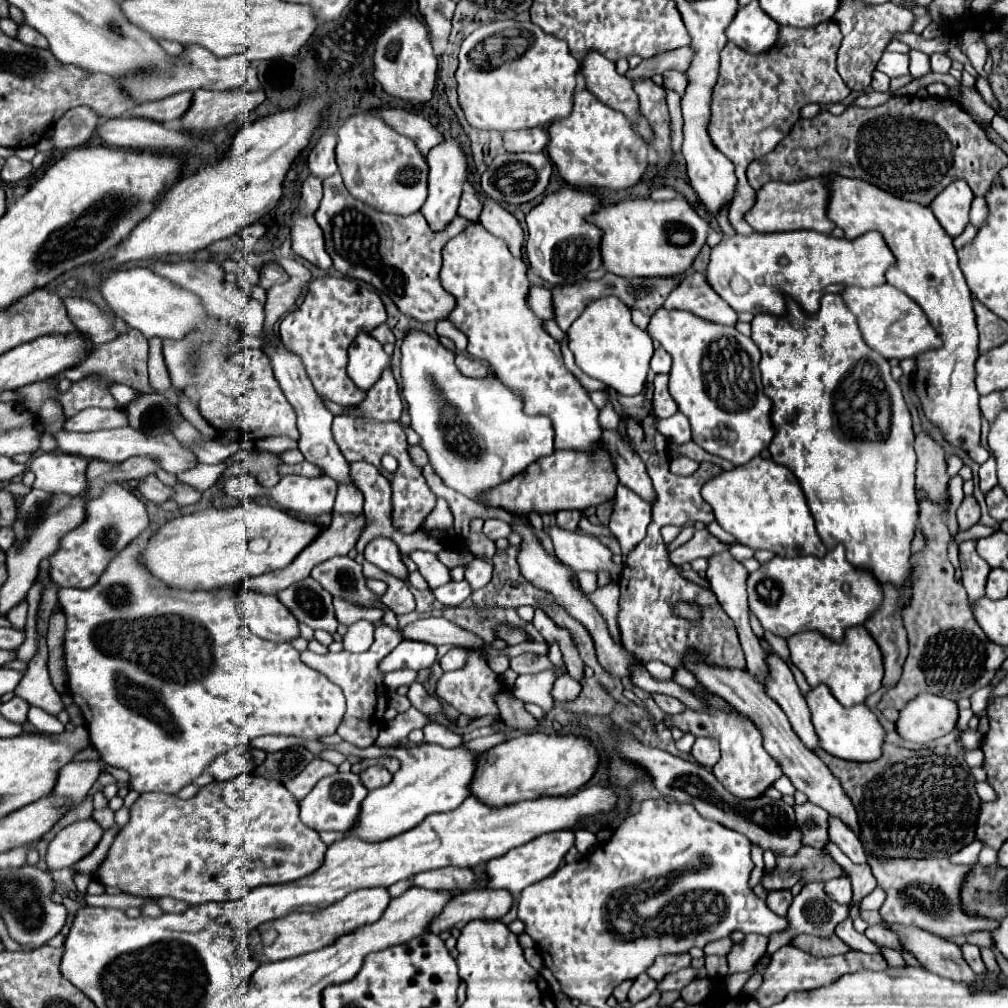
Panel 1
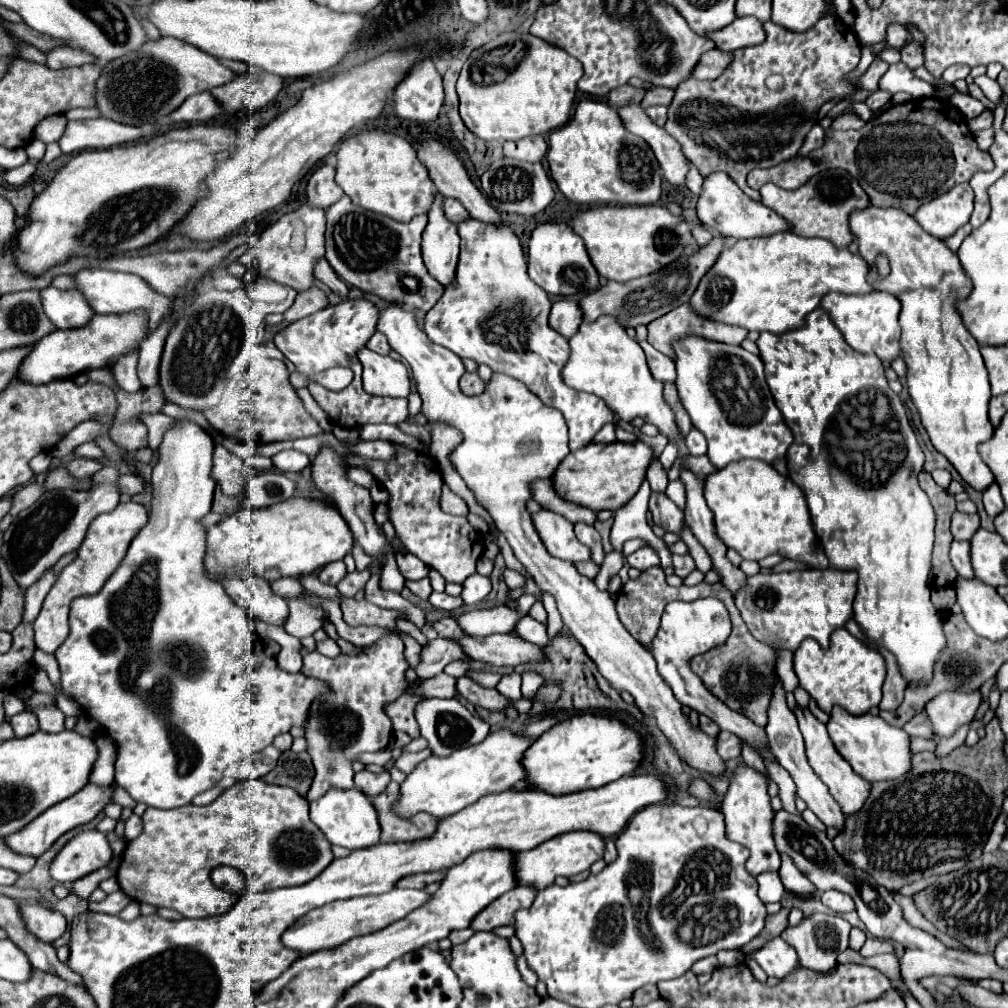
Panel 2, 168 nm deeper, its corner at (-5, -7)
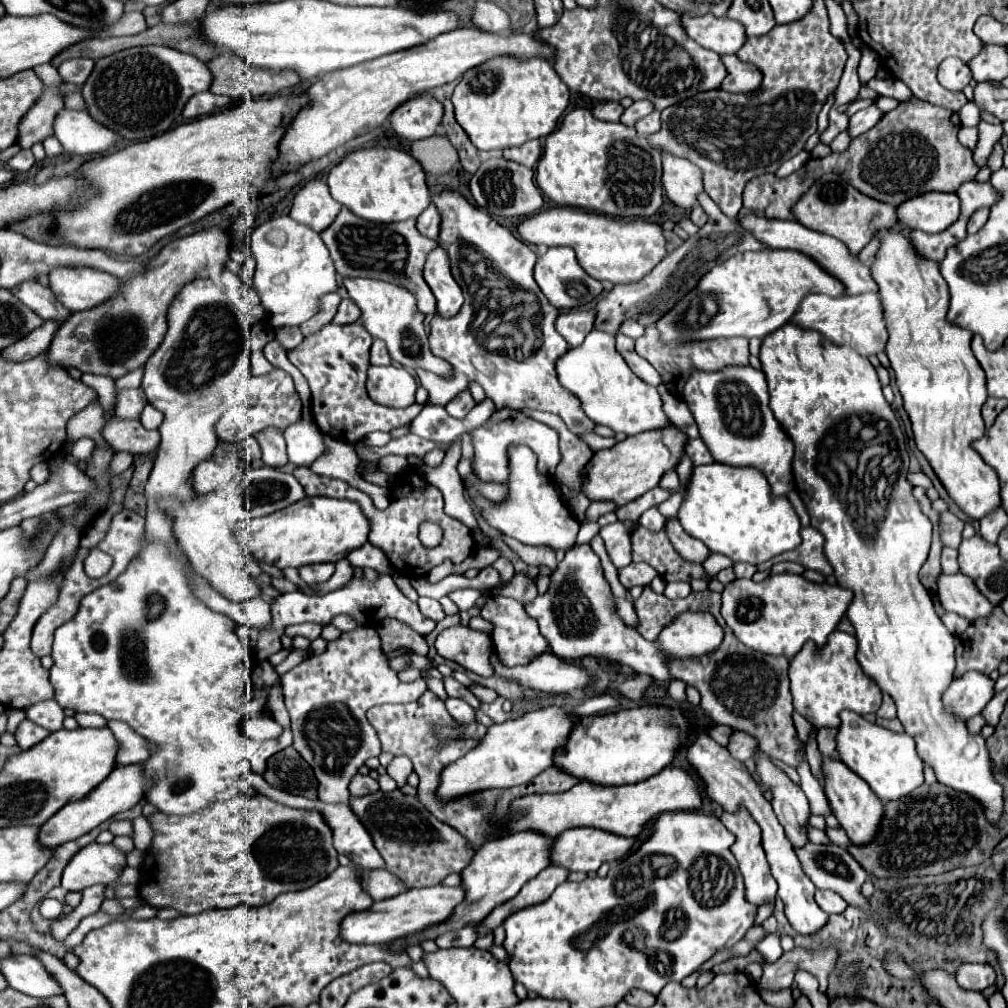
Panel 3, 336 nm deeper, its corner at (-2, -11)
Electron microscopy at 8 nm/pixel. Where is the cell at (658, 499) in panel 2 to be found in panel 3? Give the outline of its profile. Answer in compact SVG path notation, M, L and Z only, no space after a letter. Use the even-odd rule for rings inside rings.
M673 518L673 520L667 520L665 522L667 526L667 534L669 534L669 540L671 544L675 546L675 550L681 554L681 558L685 560L691 560L691 562L705 562L707 556L709 556L709 550L705 548L705 544L701 544L701 540L685 534L685 530L681 528L679 520Z

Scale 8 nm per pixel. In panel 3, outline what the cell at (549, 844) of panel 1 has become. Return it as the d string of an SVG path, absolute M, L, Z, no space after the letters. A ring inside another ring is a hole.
M571 828L569 832L563 832L561 836L557 836L551 858L553 858L553 864L561 864L571 872L597 872L597 868L603 862L615 862L615 860L621 860L625 854L629 854L633 844L635 844L635 838L613 836L613 832L601 832L597 828Z

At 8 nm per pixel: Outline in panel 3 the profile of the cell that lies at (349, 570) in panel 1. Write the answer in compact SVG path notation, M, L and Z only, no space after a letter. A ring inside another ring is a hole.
M333 562L306 565L299 568L299 576L301 576L301 580L307 582L307 584L327 582L334 572L335 563Z

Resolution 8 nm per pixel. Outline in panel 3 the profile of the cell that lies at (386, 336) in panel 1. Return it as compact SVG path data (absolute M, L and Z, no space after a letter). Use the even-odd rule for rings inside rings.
M375 340L373 346L371 346L371 364L373 366L389 366L393 360L385 348L385 342L381 340Z

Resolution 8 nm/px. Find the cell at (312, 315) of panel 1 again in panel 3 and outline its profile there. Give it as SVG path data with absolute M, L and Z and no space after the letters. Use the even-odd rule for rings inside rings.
M331 322L321 332L307 336L297 348L289 350L291 362L303 372L309 382L311 414L315 424L325 436L345 444L357 444L375 430L391 432L393 428L405 426L423 410L423 404L421 408L385 408L369 398L365 382L367 370L371 366L371 344L371 334L359 322L349 326L339 326Z

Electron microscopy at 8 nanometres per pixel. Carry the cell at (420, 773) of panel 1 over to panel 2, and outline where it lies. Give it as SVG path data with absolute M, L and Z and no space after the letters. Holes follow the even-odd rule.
M508 730L490 732L484 742L456 750L450 756L430 756L420 762L402 782L400 798L392 804L392 812L402 818L412 818L420 812L426 812L434 818L446 818L468 804L476 804L480 796L488 796L492 792L504 792L504 788L512 788L518 780L524 778L524 770L520 766L520 758L524 750L532 742L522 734L514 734Z

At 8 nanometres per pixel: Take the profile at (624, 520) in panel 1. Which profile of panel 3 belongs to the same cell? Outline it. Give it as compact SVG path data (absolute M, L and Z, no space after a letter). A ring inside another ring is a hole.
M645 562L631 564L629 568L621 568L617 572L619 572L619 582L627 590L633 588L633 586L647 586L657 576L657 572L653 572L653 568L649 564L645 564Z

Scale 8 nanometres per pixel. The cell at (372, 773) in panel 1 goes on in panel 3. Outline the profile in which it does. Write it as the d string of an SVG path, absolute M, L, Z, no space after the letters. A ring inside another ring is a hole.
M355 774L351 778L351 784L349 784L349 792L351 796L365 796L365 794L373 794L379 790L379 784L377 780L373 780L371 776L363 776L363 774Z

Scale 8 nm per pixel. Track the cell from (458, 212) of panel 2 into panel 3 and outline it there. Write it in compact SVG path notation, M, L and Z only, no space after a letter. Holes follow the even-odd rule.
M431 204L419 218L417 218L417 230L431 238L431 240L437 240L437 234L439 234L439 224L441 224L441 216L437 212L437 208Z

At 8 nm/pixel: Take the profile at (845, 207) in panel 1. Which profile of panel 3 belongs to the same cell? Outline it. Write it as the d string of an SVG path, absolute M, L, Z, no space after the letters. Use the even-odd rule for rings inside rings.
M879 230L875 234L881 238L881 246L875 254L871 264L873 280L879 286L879 296L889 328L889 342L887 342L887 356L891 360L891 368L897 376L897 386L903 396L905 412L911 420L911 430L919 452L929 460L931 468L935 470L939 482L945 486L951 500L973 520L981 520L983 516L991 514L1001 506L999 496L999 480L997 472L989 468L971 448L971 442L985 434L985 424L981 418L981 406L987 400L985 388L985 372L977 364L977 358L971 352L971 338L973 334L965 328L957 328L949 324L947 310L949 310L949 292L945 288L945 280L941 280L939 264L923 260L909 244L909 238L893 230Z

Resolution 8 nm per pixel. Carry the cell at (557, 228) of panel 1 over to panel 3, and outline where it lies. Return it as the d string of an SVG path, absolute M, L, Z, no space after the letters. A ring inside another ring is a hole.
M549 248L535 266L535 280L541 288L541 292L547 296L547 300L559 308L559 310L573 310L579 308L587 302L591 302L593 298L597 298L603 292L601 282L597 282L595 278L591 278L577 262L575 252L571 248Z

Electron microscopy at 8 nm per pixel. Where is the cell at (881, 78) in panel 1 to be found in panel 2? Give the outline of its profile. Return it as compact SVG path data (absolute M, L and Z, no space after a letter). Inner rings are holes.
M876 90L872 92L868 98L866 98L866 104L872 108L872 110L878 110L880 106L884 106L886 102L892 100L892 94L890 92L884 92L884 90Z

